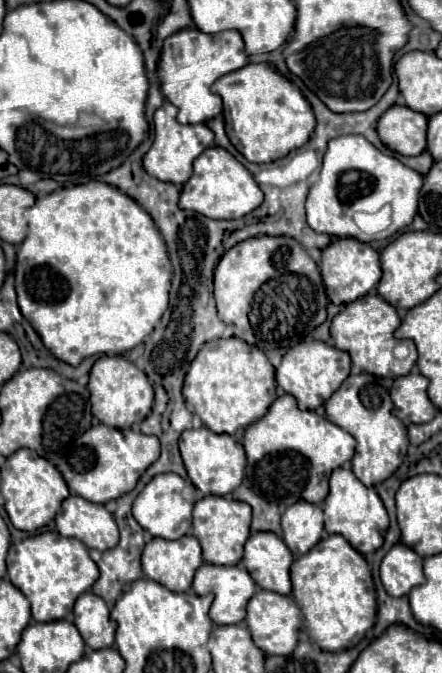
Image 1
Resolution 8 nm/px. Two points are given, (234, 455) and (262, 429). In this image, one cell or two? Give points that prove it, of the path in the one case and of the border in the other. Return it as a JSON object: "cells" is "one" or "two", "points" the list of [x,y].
{"cells":"two","points":[[240,438],[247,457],[247,465],[245,468],[246,481]]}

